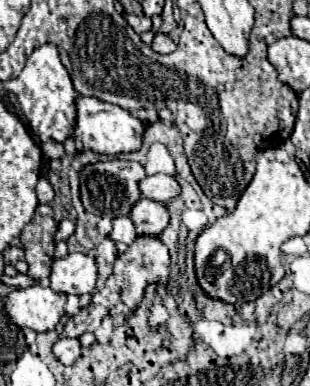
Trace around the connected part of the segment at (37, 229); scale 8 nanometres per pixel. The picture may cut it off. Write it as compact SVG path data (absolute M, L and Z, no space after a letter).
M40 204L32 216L32 220L24 226L20 234L20 242L26 254L26 262L30 266L28 274L32 278L40 278L42 282L50 276L50 266L54 262L54 232L58 224L54 220L54 212L50 206Z

